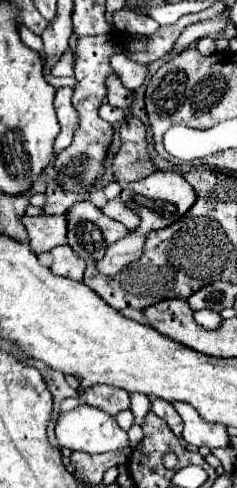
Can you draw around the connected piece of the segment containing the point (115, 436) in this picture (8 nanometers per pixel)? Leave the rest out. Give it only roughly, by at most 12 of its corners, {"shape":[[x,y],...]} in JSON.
{"shape":[[88,403],[60,415],[60,447],[106,453],[128,447],[110,413]]}

